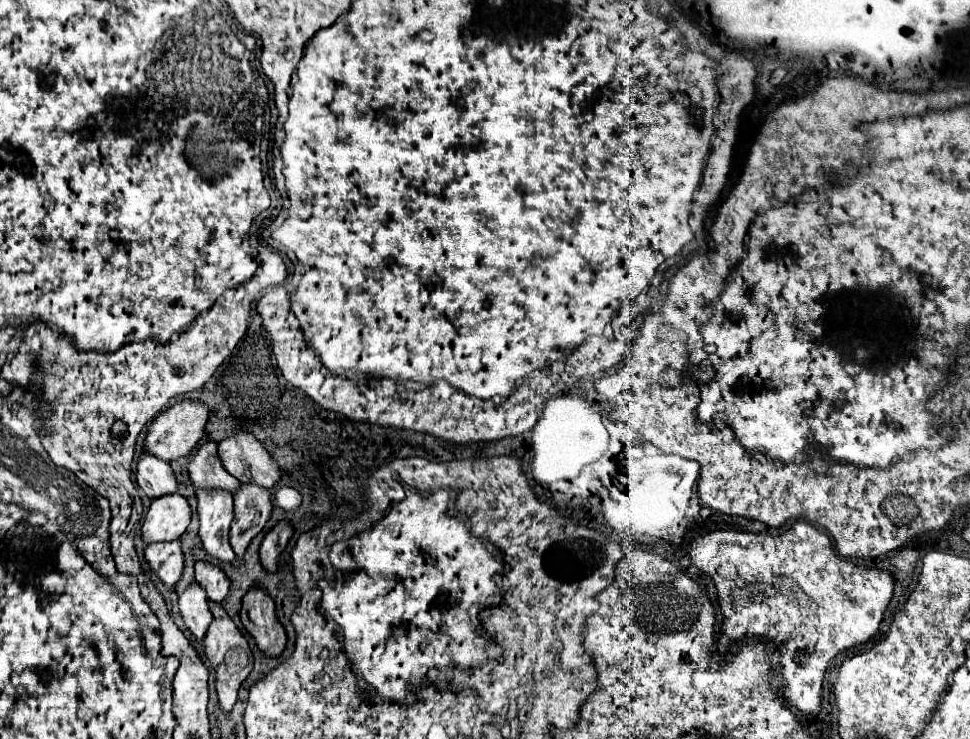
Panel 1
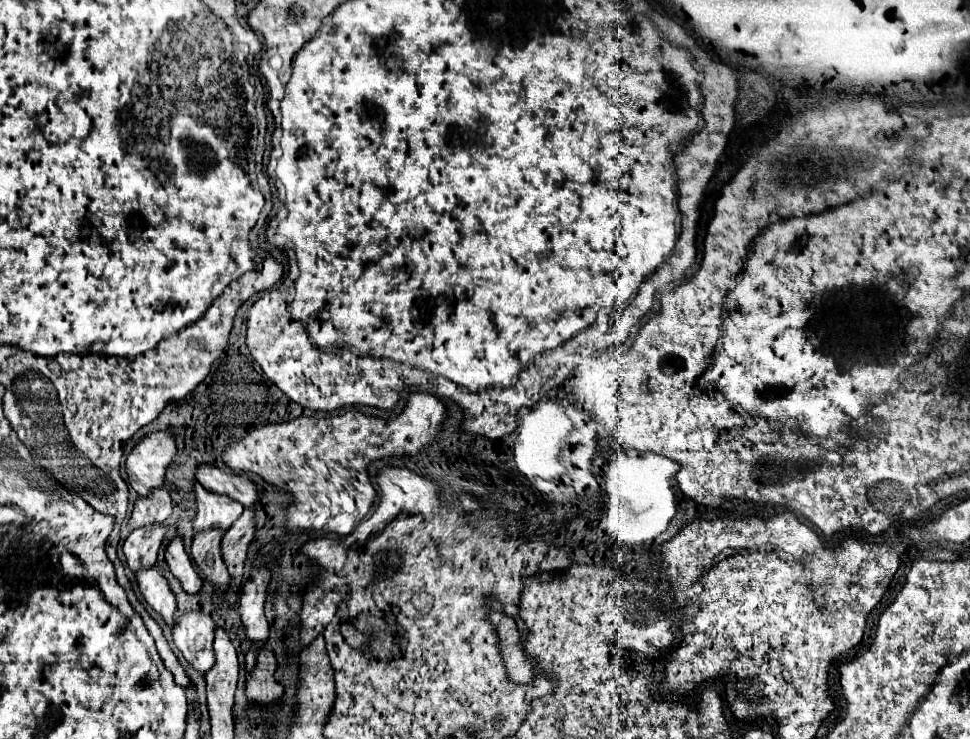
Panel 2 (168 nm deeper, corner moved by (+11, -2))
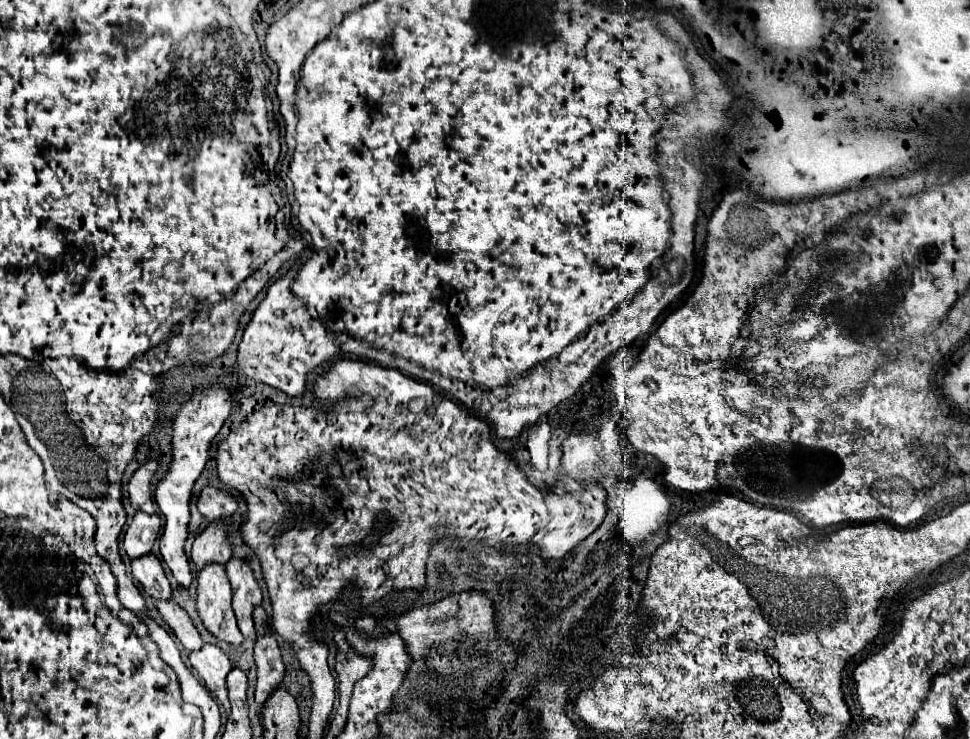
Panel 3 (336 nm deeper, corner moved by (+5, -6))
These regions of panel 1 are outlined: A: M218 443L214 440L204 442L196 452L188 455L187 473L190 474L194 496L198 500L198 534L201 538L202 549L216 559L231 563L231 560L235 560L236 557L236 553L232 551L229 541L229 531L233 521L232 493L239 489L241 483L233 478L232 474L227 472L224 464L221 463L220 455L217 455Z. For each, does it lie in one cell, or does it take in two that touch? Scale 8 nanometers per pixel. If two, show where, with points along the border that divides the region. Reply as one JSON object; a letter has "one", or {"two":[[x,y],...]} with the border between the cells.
{"A":{"two":[[193,486],[196,485],[205,489],[220,488],[231,493]]}}

